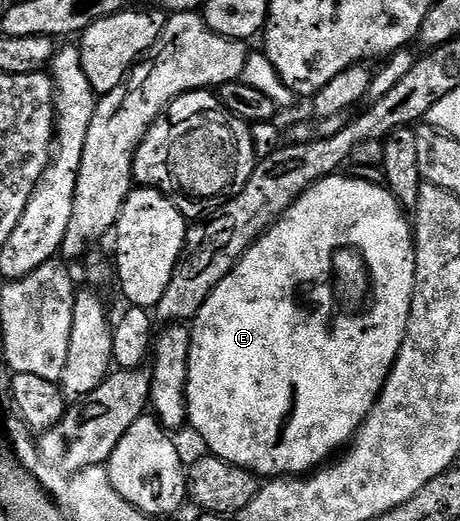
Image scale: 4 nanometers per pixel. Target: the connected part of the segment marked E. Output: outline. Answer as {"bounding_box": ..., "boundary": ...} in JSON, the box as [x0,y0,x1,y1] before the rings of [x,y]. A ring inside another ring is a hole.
{"bounding_box":[188,173,416,477],"boundary":[[[337,173],[314,184],[300,196],[284,218],[277,219],[248,248],[236,268],[212,290],[212,296],[202,305],[196,318],[191,320],[188,423],[204,438],[204,443],[208,446],[205,448],[219,459],[252,471],[257,477],[300,477],[327,464],[341,448],[351,443],[370,409],[374,409],[406,337],[416,276],[413,224],[404,220],[405,208],[391,195],[387,186],[377,183],[355,177],[347,179],[344,173]]]}

